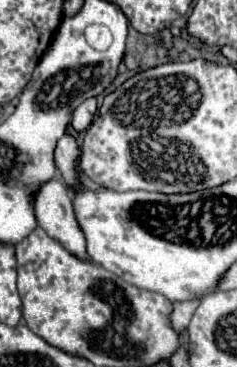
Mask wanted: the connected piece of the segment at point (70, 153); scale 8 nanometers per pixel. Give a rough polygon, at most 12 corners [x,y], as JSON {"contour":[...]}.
{"contour":[[65,134],[55,146],[55,166],[63,180],[79,188],[75,138]]}

